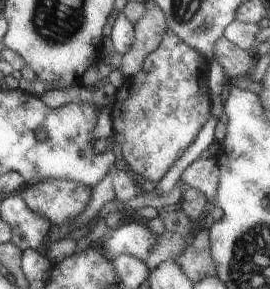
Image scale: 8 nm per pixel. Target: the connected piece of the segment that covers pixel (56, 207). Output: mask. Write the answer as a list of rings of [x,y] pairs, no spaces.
[[[61,178],[28,183],[18,194],[53,226],[71,223],[91,201],[92,187]]]

